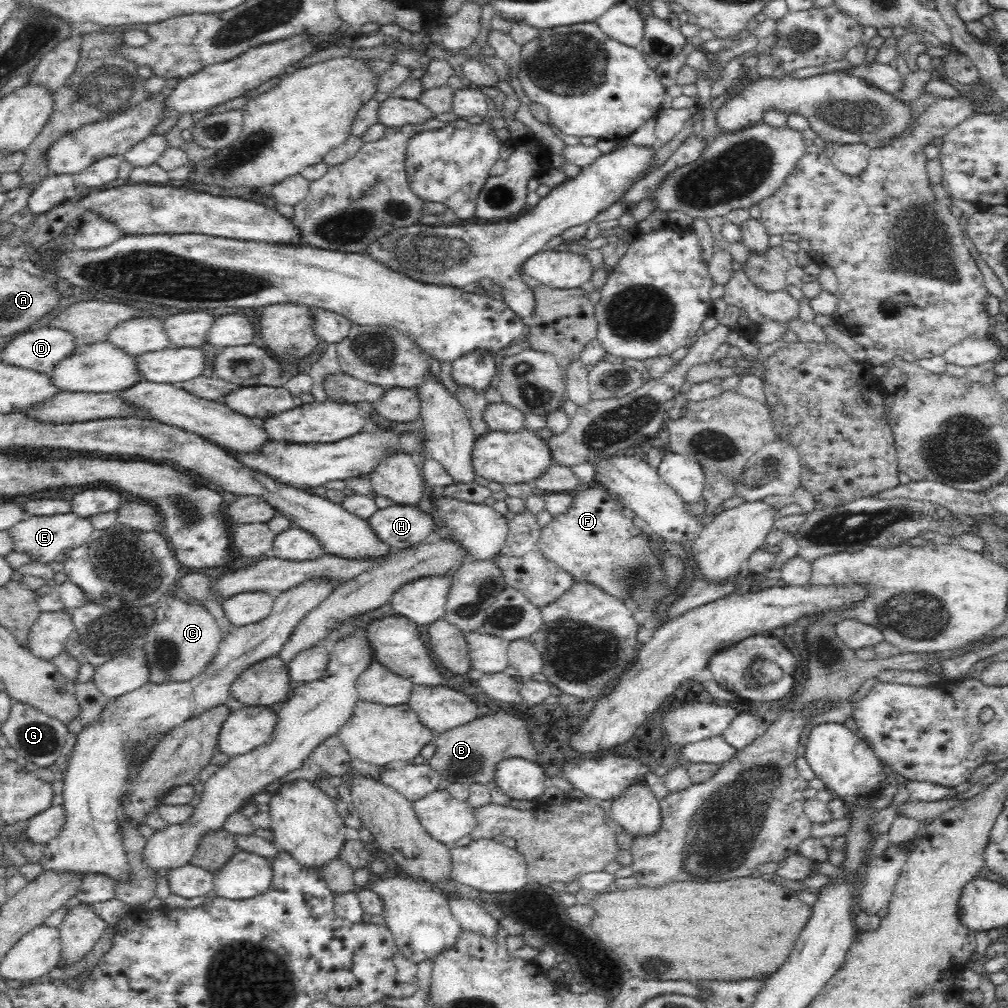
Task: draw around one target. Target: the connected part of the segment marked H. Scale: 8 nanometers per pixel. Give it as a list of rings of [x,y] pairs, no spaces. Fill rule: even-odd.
[[[394,504],[367,518],[374,534],[393,550],[408,549],[436,537],[430,513],[417,506]]]

